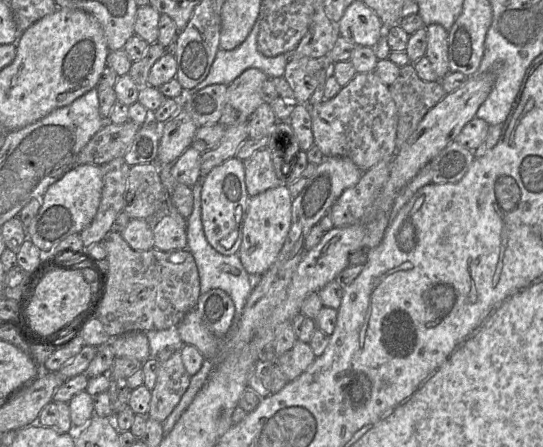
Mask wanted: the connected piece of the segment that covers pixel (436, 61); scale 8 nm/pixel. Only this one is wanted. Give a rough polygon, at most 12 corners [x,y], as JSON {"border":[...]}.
{"border":[[426,26],[425,56],[442,79],[450,72],[448,31]]}

